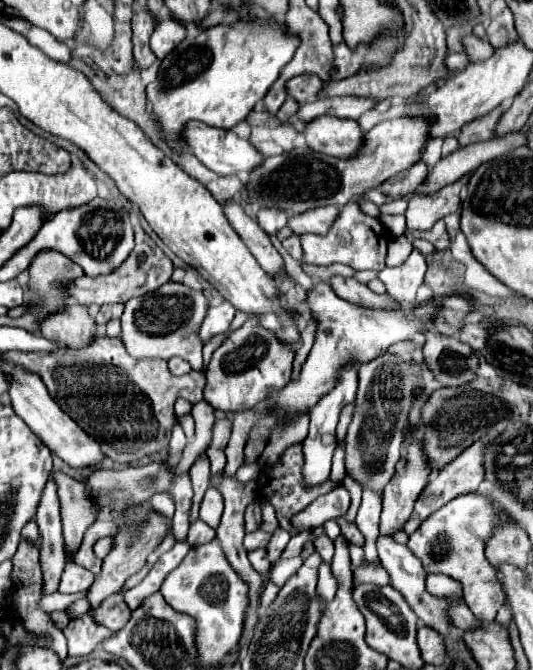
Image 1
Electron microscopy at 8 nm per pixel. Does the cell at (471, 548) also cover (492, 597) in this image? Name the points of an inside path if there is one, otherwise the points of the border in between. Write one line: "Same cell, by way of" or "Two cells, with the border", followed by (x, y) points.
Same cell, by way of (476, 579)

